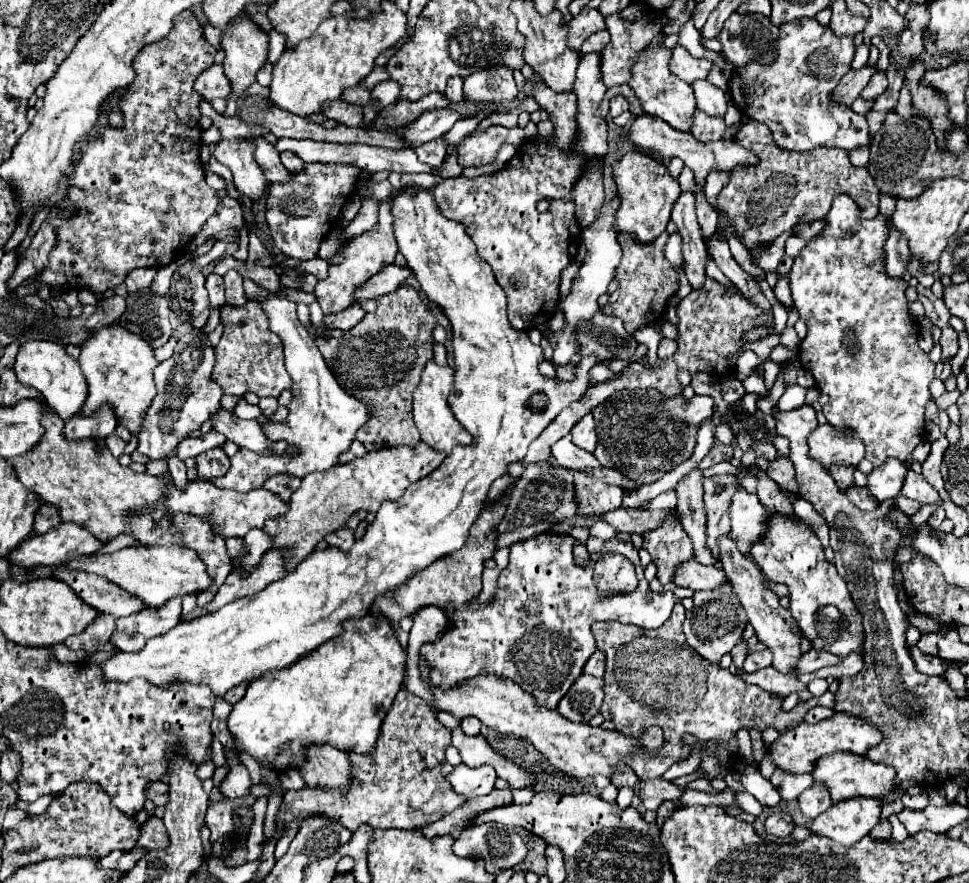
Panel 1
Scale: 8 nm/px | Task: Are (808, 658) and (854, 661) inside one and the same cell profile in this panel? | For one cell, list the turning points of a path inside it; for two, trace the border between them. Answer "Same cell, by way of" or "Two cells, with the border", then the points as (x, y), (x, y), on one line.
Two cells, with the border (799, 672), (802, 674), (812, 674), (813, 672), (816, 672), (817, 670), (820, 670), (824, 667), (839, 665), (843, 661), (843, 658)

